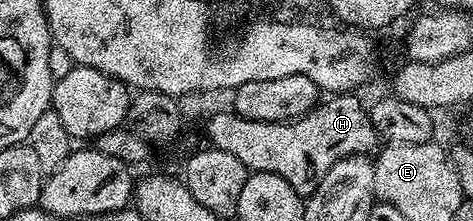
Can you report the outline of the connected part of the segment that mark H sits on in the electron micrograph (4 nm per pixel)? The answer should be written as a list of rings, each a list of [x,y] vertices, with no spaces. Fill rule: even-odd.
[[[354,92],[328,96],[327,102],[316,104],[295,121],[245,119],[233,111],[215,113],[207,121],[207,137],[211,140],[208,142],[210,148],[241,159],[251,173],[281,175],[293,191],[309,195],[333,163],[355,154],[370,154],[370,149],[376,148],[377,134],[368,106],[355,97],[358,96]]]

